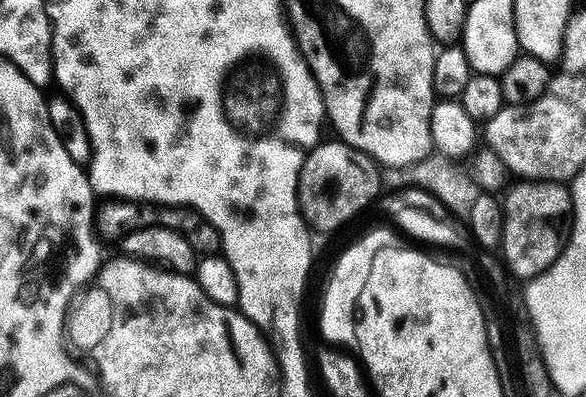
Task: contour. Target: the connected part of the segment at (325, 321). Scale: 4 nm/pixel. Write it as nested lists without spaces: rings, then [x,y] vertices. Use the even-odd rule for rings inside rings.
[[[396,230],[369,231],[362,239],[357,239],[337,259],[333,272],[329,275],[329,284],[325,287],[325,296],[321,303],[325,308],[321,311],[321,335],[326,344],[336,345],[344,349],[361,365],[365,363],[365,351],[361,351],[361,295],[365,295],[365,287],[373,275],[373,267],[377,263],[377,255],[381,251],[410,251],[412,242],[406,241]]]

